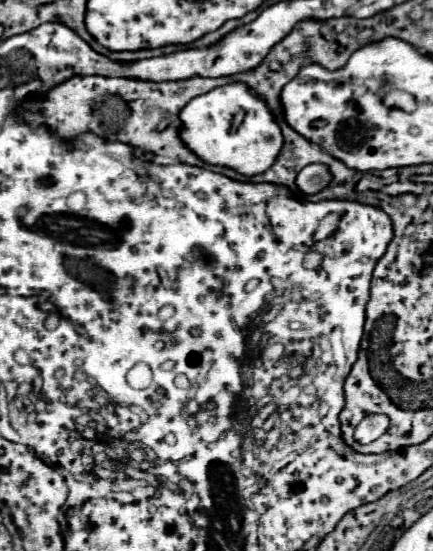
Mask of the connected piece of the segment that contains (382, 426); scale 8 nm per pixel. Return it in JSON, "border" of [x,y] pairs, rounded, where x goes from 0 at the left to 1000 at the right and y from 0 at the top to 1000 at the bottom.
{"border":[[[868,750],[868,753],[845,753],[831,771],[822,775],[822,786],[818,786],[818,797],[827,804],[859,804],[868,800],[878,789],[891,786],[901,771],[901,760],[882,750]]]}

